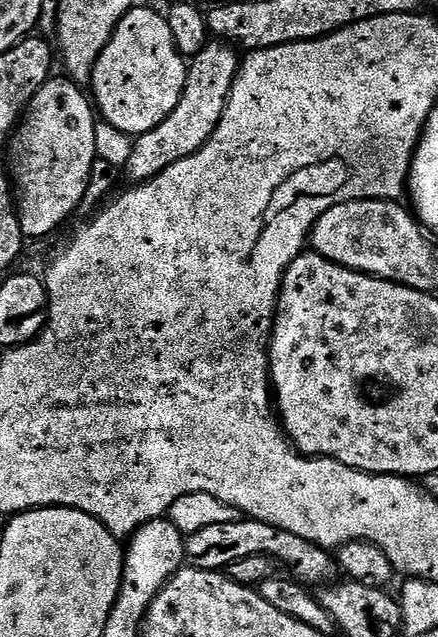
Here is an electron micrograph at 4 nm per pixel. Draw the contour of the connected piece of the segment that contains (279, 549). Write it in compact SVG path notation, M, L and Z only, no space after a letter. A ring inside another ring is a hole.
M242 516L236 522L209 525L208 528L185 535L185 539L185 565L196 570L222 572L236 560L244 560L244 556L264 556L279 567L287 566L290 569L287 570L289 577L307 588L325 588L340 578L339 565L329 549L312 544L300 536L292 536L292 532L272 524L257 522L255 518Z

